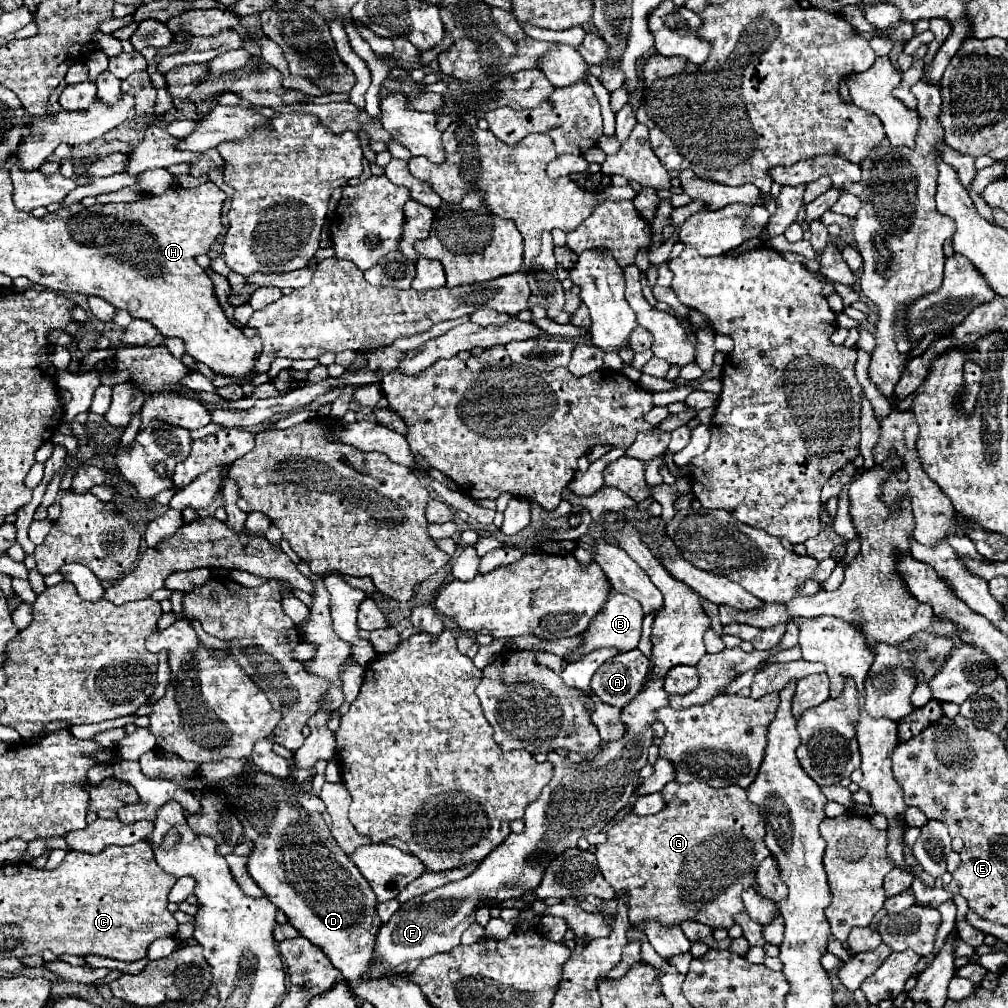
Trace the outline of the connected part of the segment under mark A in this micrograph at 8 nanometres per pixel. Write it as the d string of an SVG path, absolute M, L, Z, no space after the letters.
M627 651L605 661L591 679L591 691L607 705L627 707L641 691L641 679L649 659L639 651Z

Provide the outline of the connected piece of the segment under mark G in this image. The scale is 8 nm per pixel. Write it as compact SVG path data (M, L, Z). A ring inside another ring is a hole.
M667 783L661 791L663 799L665 799L665 807L657 813L657 815L649 815L649 817L623 817L619 823L615 823L609 831L607 831L607 841L603 845L597 845L595 849L595 857L597 857L597 865L605 877L605 881L615 889L615 897L621 899L625 897L629 903L629 923L633 927L641 927L641 923L645 923L645 919L657 919L663 927L675 927L681 925L683 921L691 919L691 921L699 921L711 929L729 929L735 925L735 915L739 915L743 911L743 901L741 901L741 893L749 887L755 885L755 875L757 875L757 867L759 863L769 855L763 837L765 837L765 821L759 815L759 809L749 803L745 789L737 787L737 785L729 785L723 789L713 789L707 783Z

